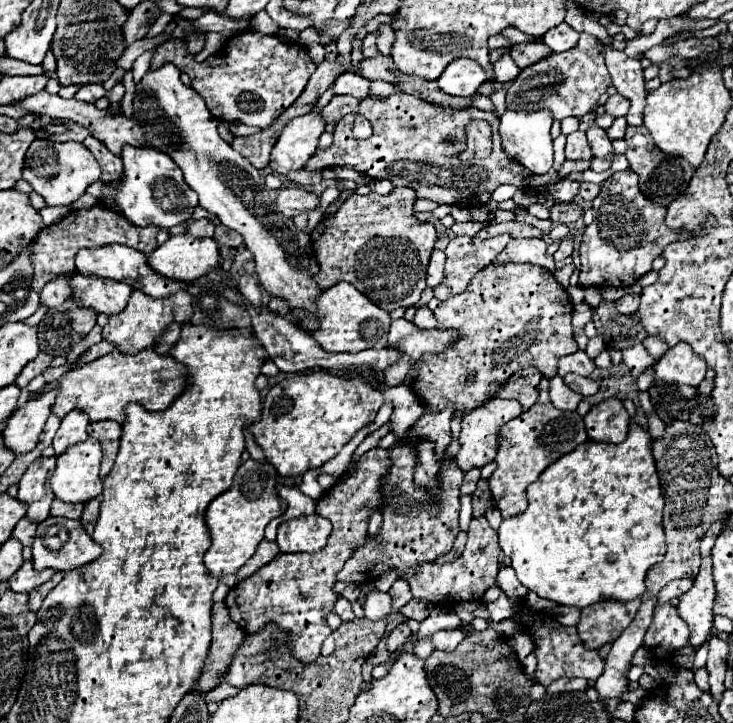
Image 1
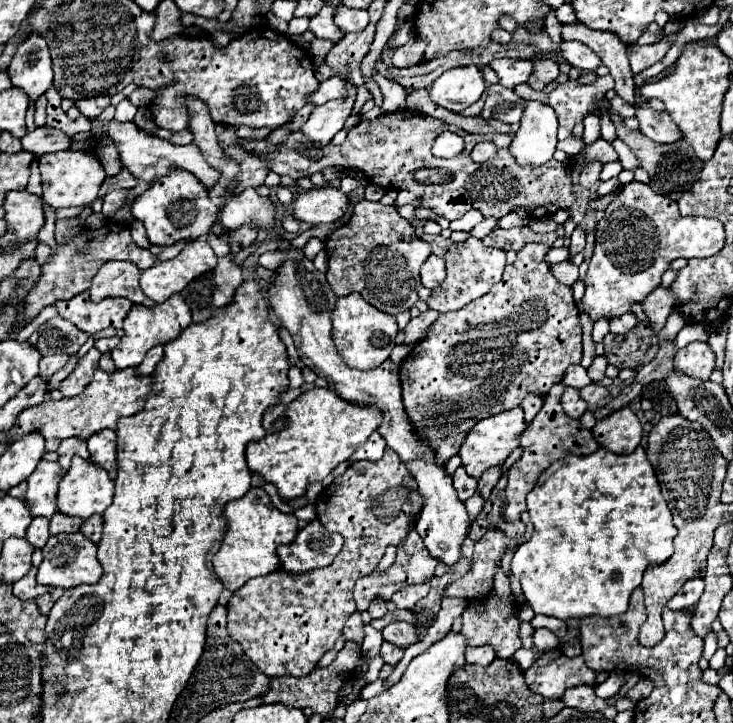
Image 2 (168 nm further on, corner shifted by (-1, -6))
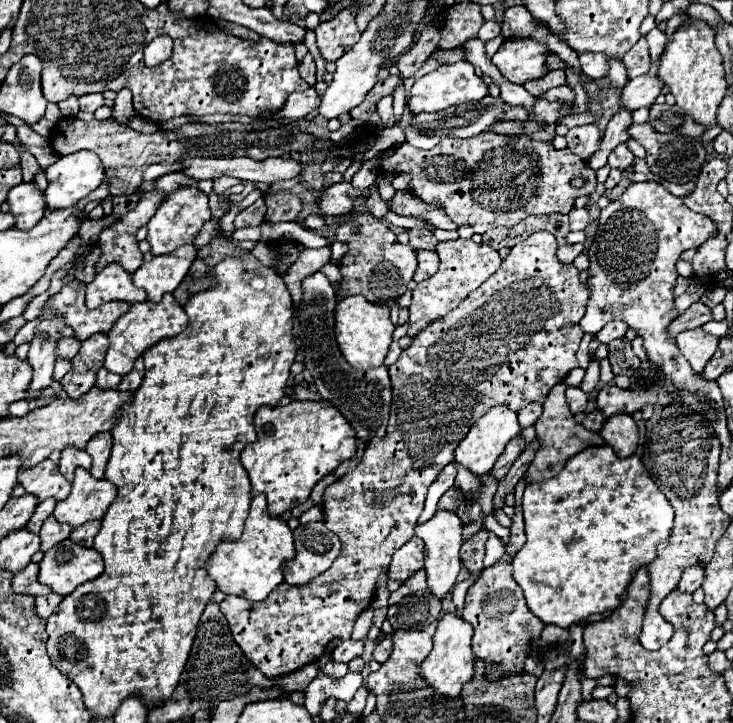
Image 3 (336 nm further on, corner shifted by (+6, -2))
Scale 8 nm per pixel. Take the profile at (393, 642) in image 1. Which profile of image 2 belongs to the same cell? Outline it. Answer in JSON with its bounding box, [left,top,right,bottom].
[381,642,403,666]

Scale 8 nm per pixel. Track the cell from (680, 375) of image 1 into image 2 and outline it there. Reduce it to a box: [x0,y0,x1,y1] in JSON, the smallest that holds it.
[673,342,715,380]

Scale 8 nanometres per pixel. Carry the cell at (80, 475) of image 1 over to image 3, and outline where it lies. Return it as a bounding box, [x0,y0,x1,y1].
[54,468,116,526]

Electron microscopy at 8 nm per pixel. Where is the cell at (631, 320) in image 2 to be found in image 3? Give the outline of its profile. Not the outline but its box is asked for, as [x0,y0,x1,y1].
[596,320,628,344]

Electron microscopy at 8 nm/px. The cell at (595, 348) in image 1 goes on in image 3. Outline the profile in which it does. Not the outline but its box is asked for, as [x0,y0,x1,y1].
[580,360,600,394]

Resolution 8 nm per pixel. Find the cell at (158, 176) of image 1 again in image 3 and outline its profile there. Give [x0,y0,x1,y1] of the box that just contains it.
[148,186,210,254]

